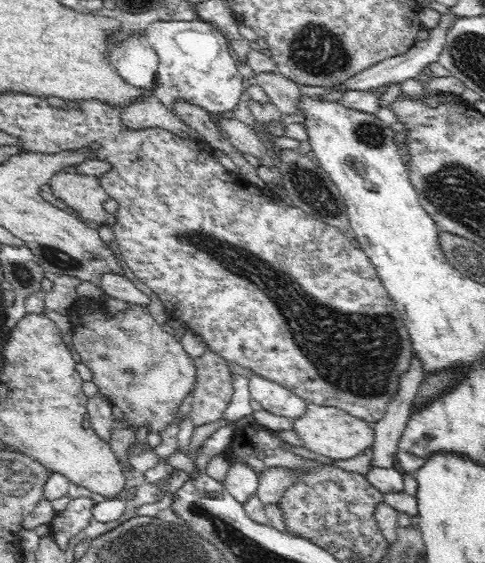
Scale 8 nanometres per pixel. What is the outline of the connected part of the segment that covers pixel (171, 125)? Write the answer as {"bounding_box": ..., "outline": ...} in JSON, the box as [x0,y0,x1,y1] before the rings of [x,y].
{"bounding_box":[122,95,190,136],"outline":[[[148,95],[142,101],[124,106],[122,125],[132,130],[140,130],[142,127],[160,127],[164,130],[170,130],[178,136],[190,134],[190,127],[182,124],[180,119],[169,110],[156,95]]]}

